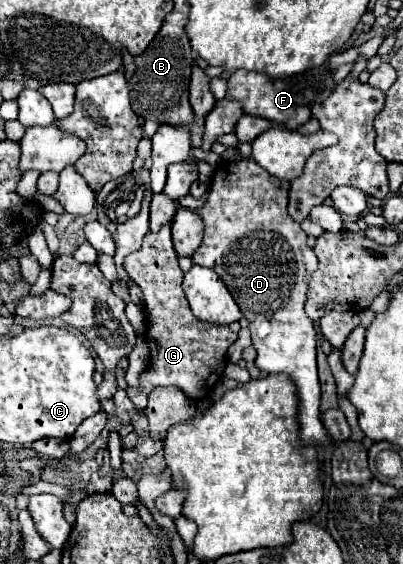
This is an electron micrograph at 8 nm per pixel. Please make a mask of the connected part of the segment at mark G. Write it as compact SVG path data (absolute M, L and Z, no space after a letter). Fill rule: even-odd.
M170 224L162 228L158 234L148 232L144 236L142 248L126 256L124 264L128 276L142 288L146 298L146 316L148 316L148 346L150 346L150 364L140 374L142 390L128 388L130 400L138 410L146 408L146 398L156 386L176 386L190 400L202 400L214 384L221 380L222 370L226 364L226 350L236 342L238 334L234 334L228 326L214 326L210 322L198 320L186 300L182 290L182 270L178 266L178 256L172 248Z

